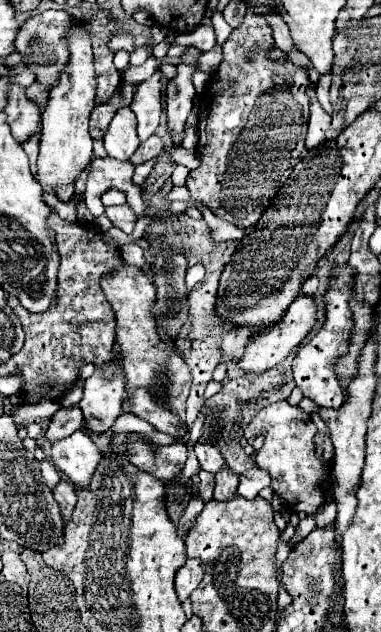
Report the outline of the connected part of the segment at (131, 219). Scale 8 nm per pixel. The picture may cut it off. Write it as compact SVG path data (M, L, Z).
M127 203L120 206L106 207L105 215L112 221L113 226L119 228L127 235L133 232L135 222L138 218Z

